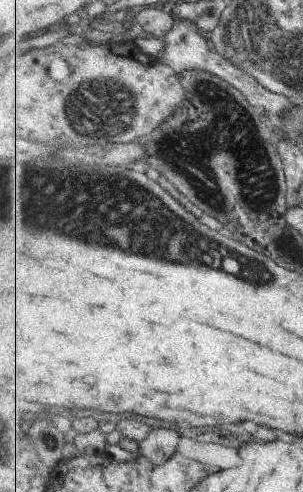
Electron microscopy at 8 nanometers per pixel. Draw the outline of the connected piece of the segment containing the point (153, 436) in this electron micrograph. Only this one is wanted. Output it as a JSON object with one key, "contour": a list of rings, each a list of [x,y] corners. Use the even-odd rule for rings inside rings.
{"contour":[[[153,429],[149,437],[139,443],[137,453],[150,459],[155,466],[160,466],[176,454],[179,438],[175,430]]]}

